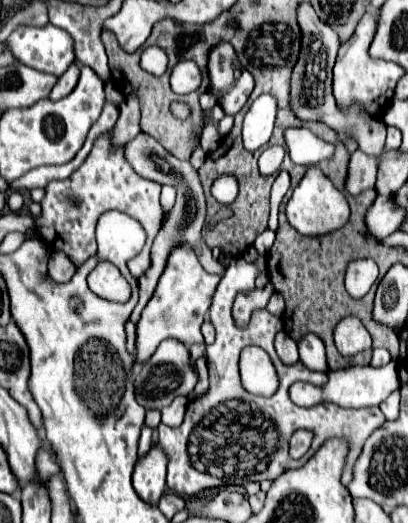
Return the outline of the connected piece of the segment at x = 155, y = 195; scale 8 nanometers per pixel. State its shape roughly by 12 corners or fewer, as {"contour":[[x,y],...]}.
{"contour":[[110,133],[52,181],[34,231],[76,267],[96,253],[108,209],[140,219],[138,279],[164,219],[160,183],[134,173]]}

